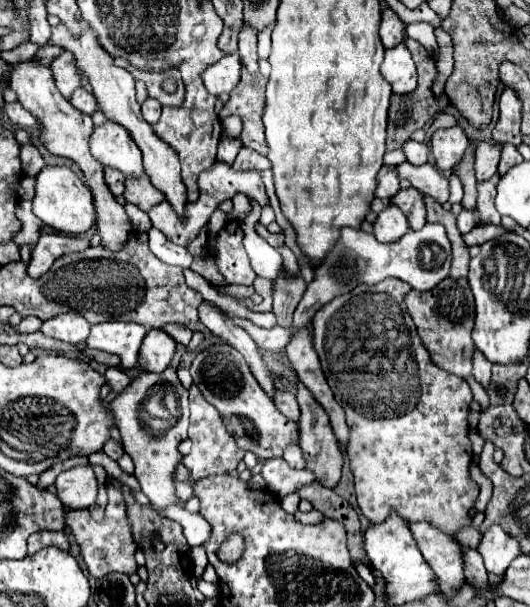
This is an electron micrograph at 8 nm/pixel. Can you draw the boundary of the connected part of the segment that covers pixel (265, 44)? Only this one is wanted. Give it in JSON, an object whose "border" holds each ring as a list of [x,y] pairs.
{"border":[[[271,23],[269,27],[265,27],[259,35],[259,57],[261,59],[267,59],[269,57],[269,51],[271,51],[271,31],[273,31],[275,23]]]}

